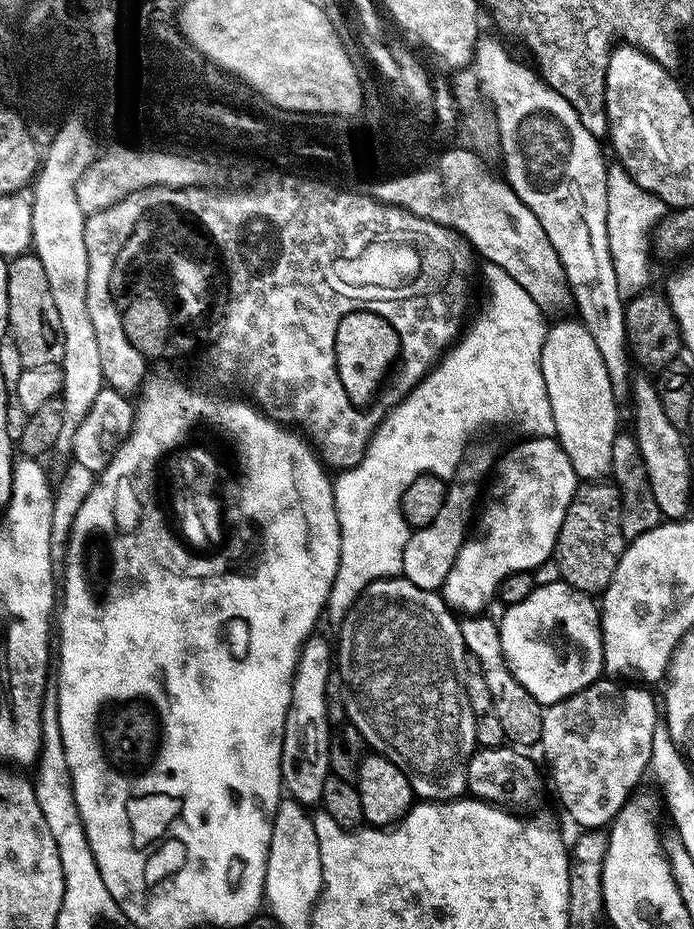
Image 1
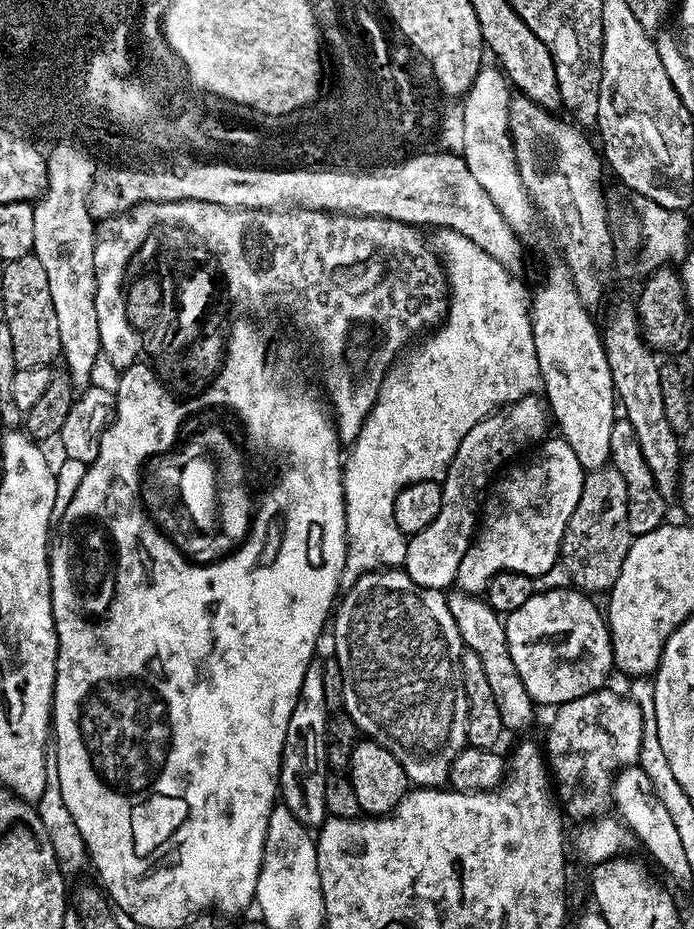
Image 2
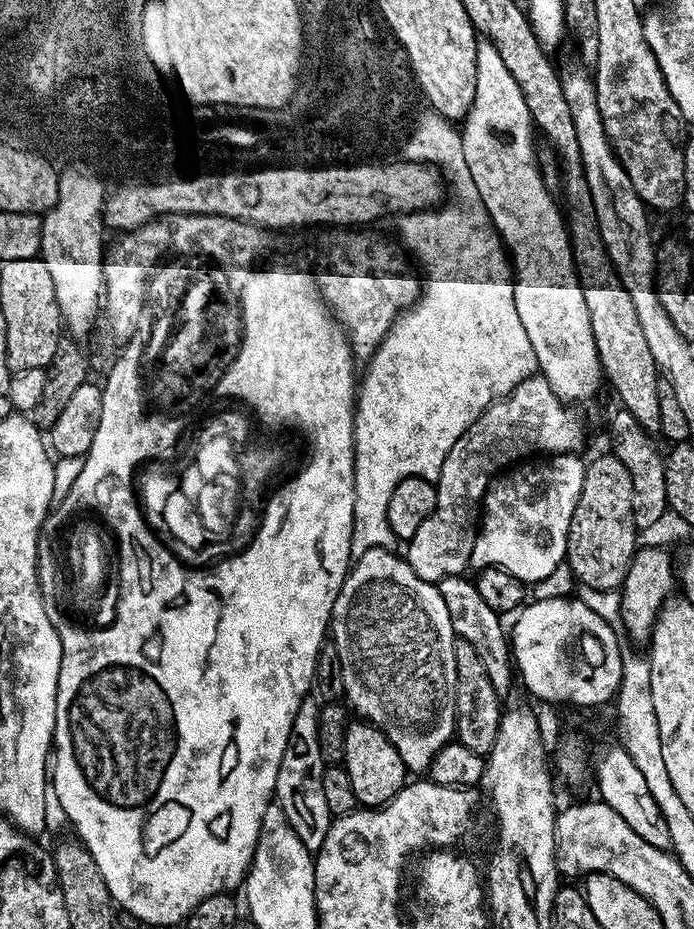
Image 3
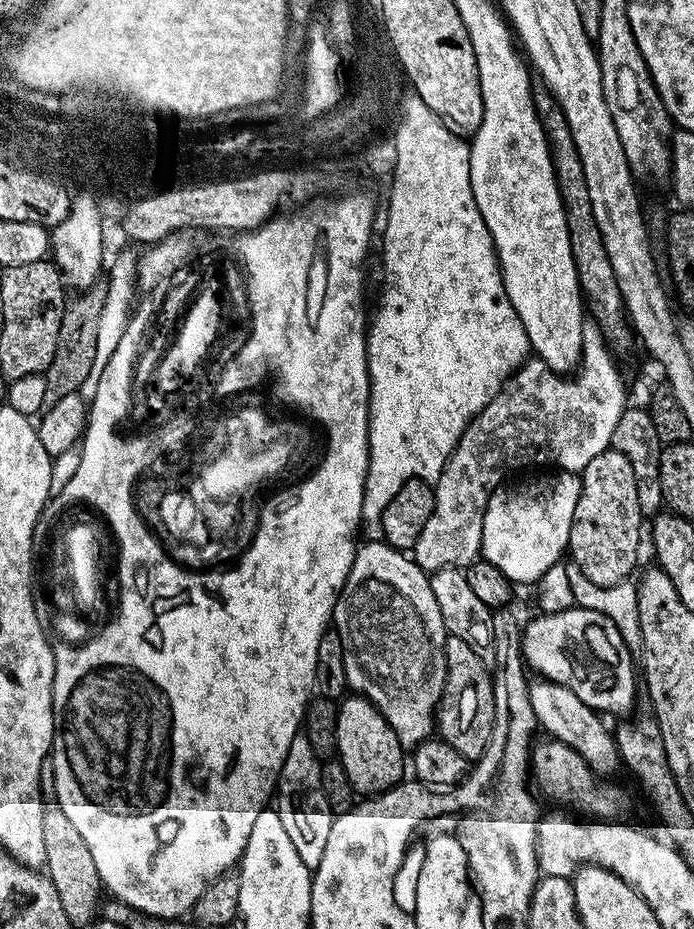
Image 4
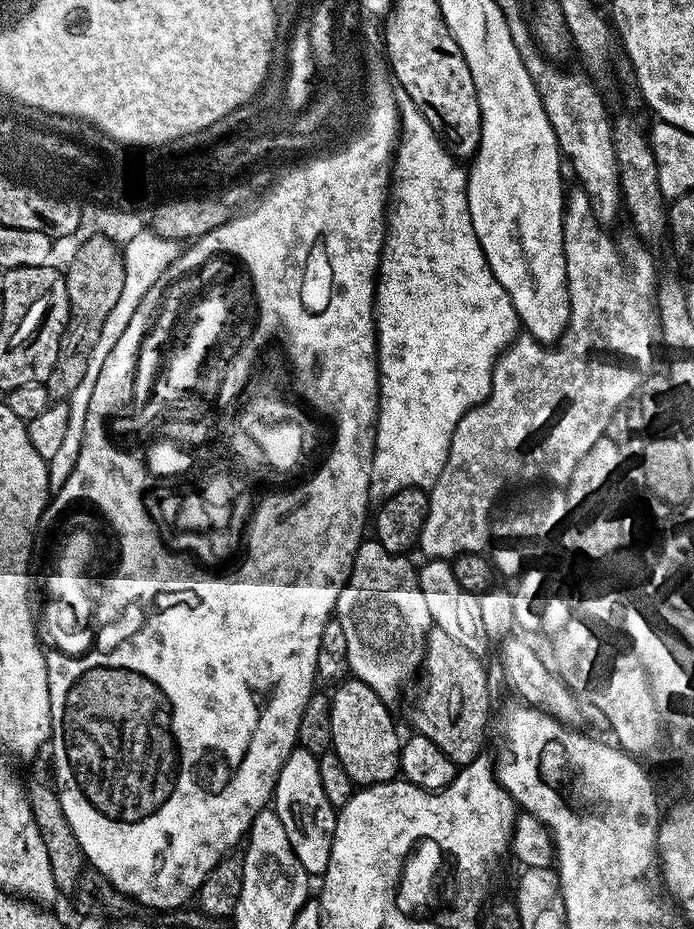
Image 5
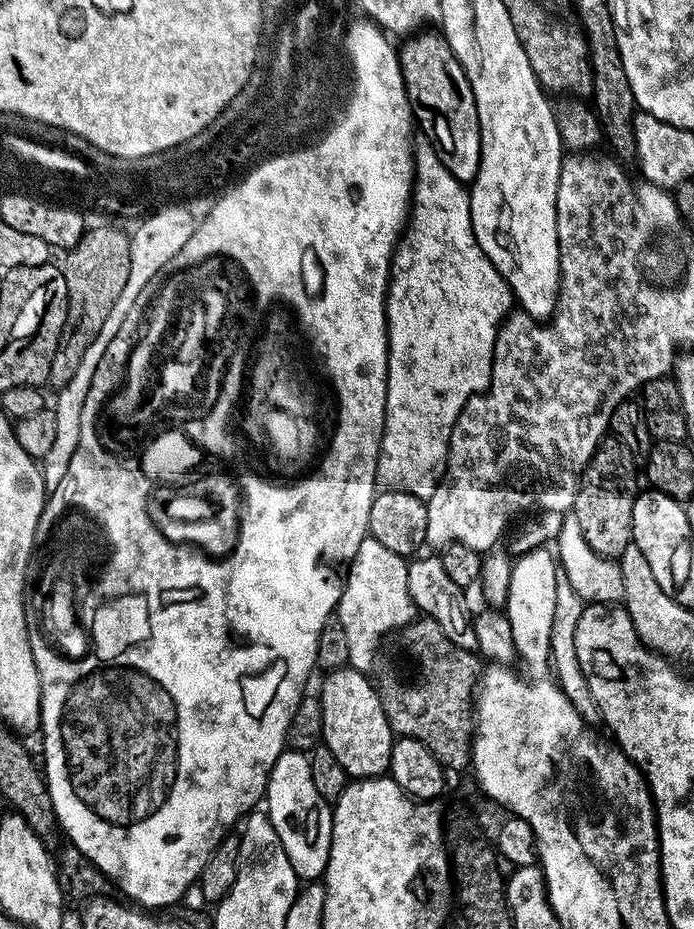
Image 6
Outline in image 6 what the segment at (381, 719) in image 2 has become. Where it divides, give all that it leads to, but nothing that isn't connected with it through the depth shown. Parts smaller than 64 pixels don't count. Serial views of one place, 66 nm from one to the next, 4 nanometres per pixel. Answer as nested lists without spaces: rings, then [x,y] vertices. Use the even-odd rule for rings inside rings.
[[[371,538],[364,539],[362,546],[358,546],[358,554],[354,554],[351,564],[347,565],[344,589],[340,595],[340,602],[336,606],[335,615],[346,630],[349,646],[348,664],[357,668],[359,672],[367,673],[375,665],[385,637],[417,619],[418,609],[412,603],[408,585],[408,566],[409,561],[405,557],[394,554],[394,550],[386,550],[382,542]]]

